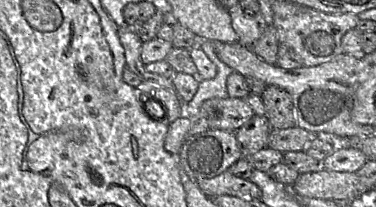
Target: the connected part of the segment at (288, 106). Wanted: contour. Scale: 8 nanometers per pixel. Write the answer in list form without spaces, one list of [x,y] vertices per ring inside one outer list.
[[[267,86],[261,99],[272,129],[287,129],[296,125],[292,98],[284,89]]]

